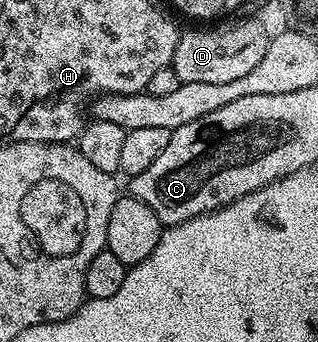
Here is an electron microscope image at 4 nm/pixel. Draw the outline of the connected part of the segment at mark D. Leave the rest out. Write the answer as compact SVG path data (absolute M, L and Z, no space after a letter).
M238 22L227 30L198 29L202 30L183 29L179 33L176 52L170 61L176 76L188 84L228 84L228 80L240 80L240 76L248 76L260 64L270 43L268 33L258 22Z

